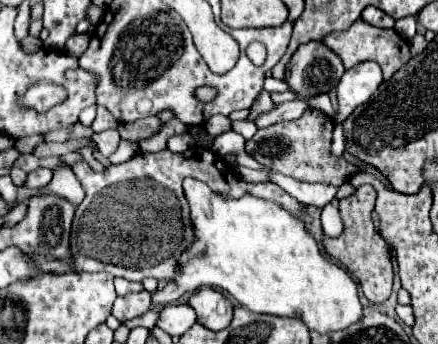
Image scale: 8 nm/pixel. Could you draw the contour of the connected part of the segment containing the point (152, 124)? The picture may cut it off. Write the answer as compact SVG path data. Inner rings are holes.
M148 116L148 118L142 118L142 120L136 120L136 122L128 122L128 124L120 124L118 126L118 132L122 138L126 140L140 140L140 138L146 138L146 136L152 136L154 132L160 130L160 120L156 116Z

